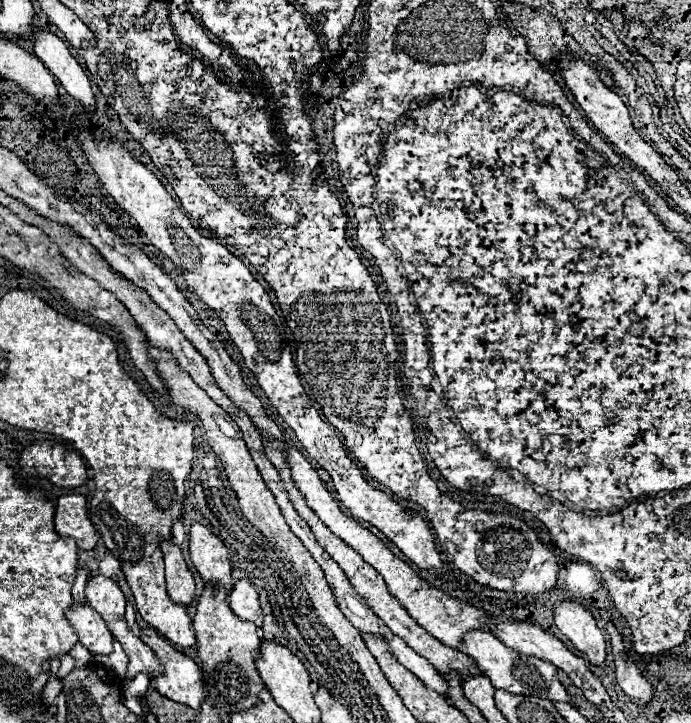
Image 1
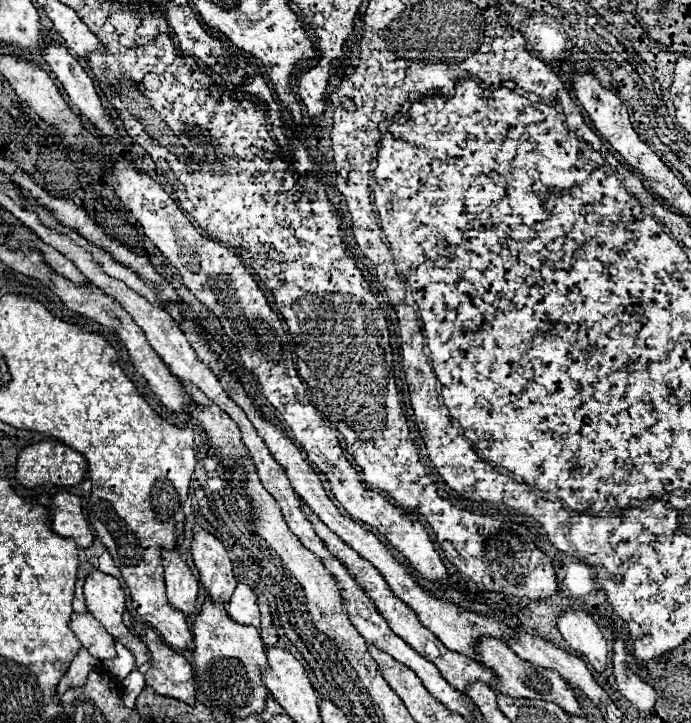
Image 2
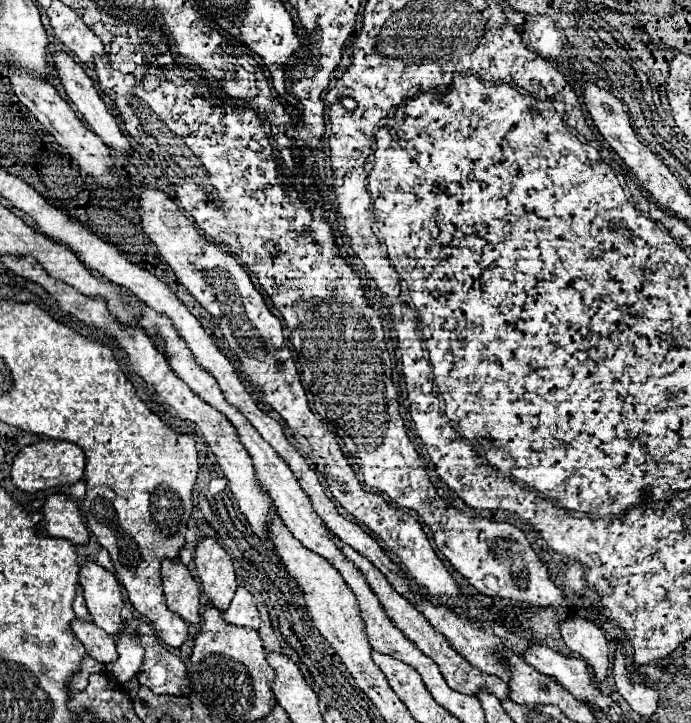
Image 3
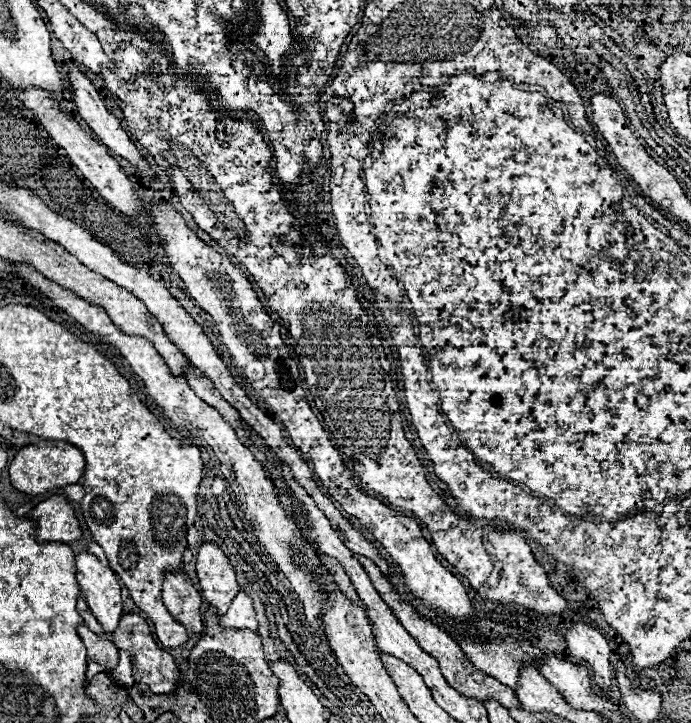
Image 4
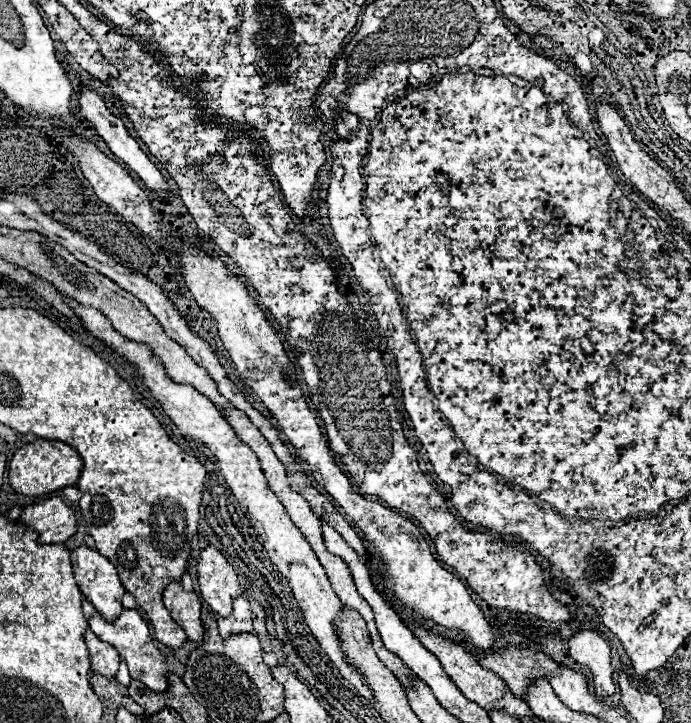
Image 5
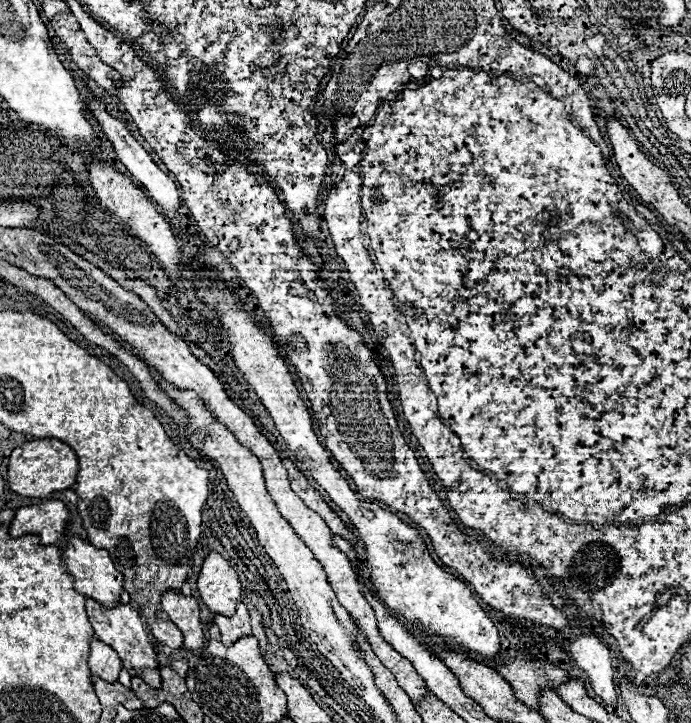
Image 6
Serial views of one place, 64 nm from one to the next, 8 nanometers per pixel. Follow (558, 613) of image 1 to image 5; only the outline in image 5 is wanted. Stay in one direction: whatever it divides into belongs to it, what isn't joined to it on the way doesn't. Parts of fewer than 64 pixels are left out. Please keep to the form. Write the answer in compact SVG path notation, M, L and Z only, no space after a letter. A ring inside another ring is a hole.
M578 630L568 642L568 650L570 650L570 656L578 664L582 664L590 670L596 692L600 696L612 696L616 688L612 682L608 642L598 632Z

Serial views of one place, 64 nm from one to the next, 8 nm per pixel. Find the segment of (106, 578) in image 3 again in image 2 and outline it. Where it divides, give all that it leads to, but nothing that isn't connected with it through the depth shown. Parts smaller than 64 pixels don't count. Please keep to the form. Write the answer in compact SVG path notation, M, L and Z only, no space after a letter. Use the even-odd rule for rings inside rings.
M94 570L90 576L86 576L84 598L94 618L98 618L98 622L102 622L104 628L134 654L136 668L150 662L150 652L146 644L142 644L136 636L132 636L130 630L122 624L122 612L126 600L120 582L114 576Z

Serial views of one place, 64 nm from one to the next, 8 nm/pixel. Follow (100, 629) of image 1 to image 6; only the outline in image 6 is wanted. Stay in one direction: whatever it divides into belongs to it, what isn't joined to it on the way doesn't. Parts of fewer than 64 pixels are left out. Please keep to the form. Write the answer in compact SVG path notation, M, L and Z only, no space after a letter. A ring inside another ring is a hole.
M92 636L90 642L92 644L90 644L88 666L90 666L92 674L100 676L106 682L116 682L118 674L120 674L120 668L122 668L122 662L120 662L118 654L110 646L102 644L96 636Z

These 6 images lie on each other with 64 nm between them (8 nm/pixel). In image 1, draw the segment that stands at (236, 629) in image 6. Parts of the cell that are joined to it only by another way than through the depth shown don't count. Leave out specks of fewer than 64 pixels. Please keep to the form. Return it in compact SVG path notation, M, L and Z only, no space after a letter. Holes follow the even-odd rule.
M248 580L234 582L234 588L230 592L230 608L242 620L262 626L264 614L262 614L262 606L260 606L260 596L258 596L258 590L252 582L248 582Z

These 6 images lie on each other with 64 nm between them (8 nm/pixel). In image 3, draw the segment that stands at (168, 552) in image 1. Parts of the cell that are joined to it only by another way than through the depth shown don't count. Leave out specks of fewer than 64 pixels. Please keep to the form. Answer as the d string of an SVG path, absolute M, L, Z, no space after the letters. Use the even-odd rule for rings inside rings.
M164 560L162 562L162 580L164 580L164 598L172 612L180 614L186 622L192 626L200 624L200 612L198 612L198 598L200 588L194 582L190 570L178 560Z

